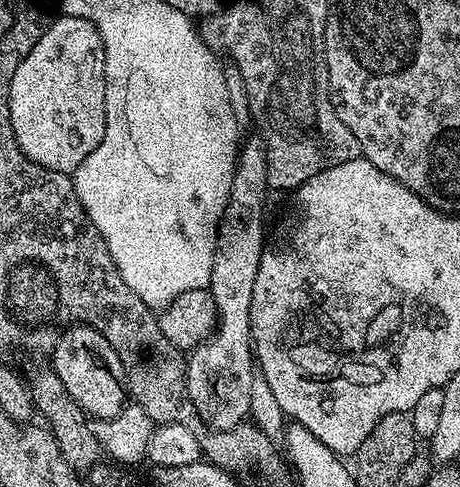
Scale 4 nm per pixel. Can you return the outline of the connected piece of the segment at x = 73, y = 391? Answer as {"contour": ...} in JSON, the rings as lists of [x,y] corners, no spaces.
{"contour":[[[73,324],[65,328],[56,338],[56,344],[50,350],[50,368],[62,379],[62,387],[70,391],[70,399],[82,407],[89,418],[108,420],[126,404],[124,398],[124,373],[126,366],[122,359],[110,347],[110,343],[97,329],[89,325]]]}

